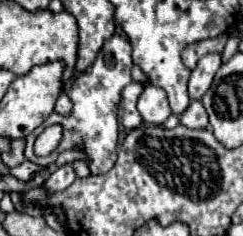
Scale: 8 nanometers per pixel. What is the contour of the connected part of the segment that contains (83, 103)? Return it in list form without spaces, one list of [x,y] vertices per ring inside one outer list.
[[[112,36],[102,46],[102,50],[100,50],[98,58],[94,60],[94,64],[88,70],[84,70],[82,74],[78,74],[70,82],[70,86],[66,88],[66,94],[74,104],[70,116],[48,116],[42,122],[42,126],[36,130],[36,132],[42,132],[50,124],[60,124],[64,128],[64,138],[62,138],[60,146],[50,156],[38,158],[32,152],[36,134],[30,134],[26,138],[26,150],[24,150],[24,156],[30,162],[34,162],[38,166],[48,166],[48,164],[54,164],[54,160],[60,152],[78,150],[78,152],[84,152],[88,156],[86,164],[90,168],[90,174],[104,174],[114,166],[114,152],[116,152],[116,146],[118,146],[118,102],[120,102],[122,88],[132,82],[130,52],[132,52],[130,42],[124,36]]]

